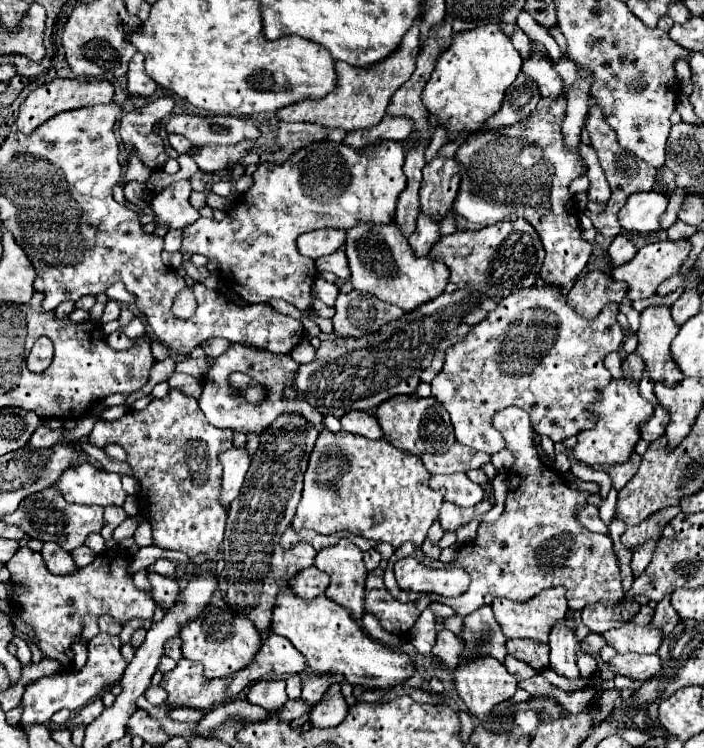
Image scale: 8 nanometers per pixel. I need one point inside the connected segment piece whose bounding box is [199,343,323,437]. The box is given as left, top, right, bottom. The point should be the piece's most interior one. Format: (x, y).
(221, 406)

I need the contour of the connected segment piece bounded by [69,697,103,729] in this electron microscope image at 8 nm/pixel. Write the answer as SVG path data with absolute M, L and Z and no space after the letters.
M97 697L97 699L93 699L89 705L85 705L71 721L69 721L69 729L75 729L75 727L79 727L79 725L89 725L89 723L93 723L99 715L101 715L101 711L103 711L103 703L101 703L101 697Z

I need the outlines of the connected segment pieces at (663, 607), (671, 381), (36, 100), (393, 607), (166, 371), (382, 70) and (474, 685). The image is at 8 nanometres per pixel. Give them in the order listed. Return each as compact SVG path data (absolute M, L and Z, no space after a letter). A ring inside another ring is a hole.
M667 595L665 601L657 603L655 615L651 619L651 625L657 625L657 629L661 629L661 633L663 633L663 637L667 637L675 629L677 621L679 621L677 611L671 607L671 597Z
M649 307L641 313L641 327L637 331L637 339L639 339L639 345L637 345L637 353L639 357L645 361L645 369L649 373L649 377L653 381L661 381L663 385L677 385L677 381L683 381L683 373L677 371L677 365L671 357L671 341L675 339L679 327L677 323L673 321L671 317L671 309L669 307Z
M57 79L51 83L45 83L29 93L29 97L23 101L19 109L19 117L15 121L17 129L25 135L31 135L41 123L55 117L57 113L81 109L97 103L111 103L113 101L113 85L109 81L77 81L77 79Z
M379 567L367 575L365 611L373 613L387 631L397 635L407 635L419 617L415 603L401 603L385 589L383 569Z
M169 357L169 359L165 359L165 361L159 361L159 363L155 363L155 365L153 365L153 369L151 369L151 379L149 379L149 383L143 386L141 391L137 391L137 393L132 393L129 395L125 406L129 409L137 399L149 395L157 383L161 383L161 381L167 381L167 379L173 375L173 371L175 371L175 365L177 365L177 363L175 363L171 357Z
M417 21L409 33L403 37L403 43L399 49L389 55L385 61L371 65L371 67L351 67L345 63L337 63L337 87L333 93L329 93L323 99L317 101L301 101L297 105L289 105L277 111L277 119L285 123L317 123L321 127L329 129L345 129L345 131L357 131L357 129L369 129L377 125L385 117L385 109L389 105L391 95L395 89L399 89L413 73L415 59L419 55L419 23Z
M481 657L481 659L473 659L469 663L463 663L455 669L455 689L457 689L459 697L463 699L463 703L467 705L467 711L471 715L475 715L479 721L493 721L499 717L493 709L499 703L509 701L515 695L517 679L505 669L505 665L501 665L493 657Z

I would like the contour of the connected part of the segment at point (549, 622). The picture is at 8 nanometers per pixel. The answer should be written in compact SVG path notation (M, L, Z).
M555 587L555 589L545 589L541 591L537 597L529 599L527 603L517 603L517 601L509 601L509 599L497 599L493 601L493 613L497 623L501 625L501 631L507 639L535 639L541 643L549 641L549 633L553 629L553 625L557 625L559 621L563 621L567 617L567 599L565 599L565 587Z

